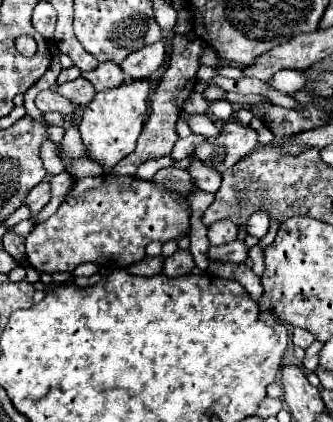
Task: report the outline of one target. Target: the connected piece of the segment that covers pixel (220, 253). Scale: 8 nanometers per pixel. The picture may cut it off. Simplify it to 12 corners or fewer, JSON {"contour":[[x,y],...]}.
{"contour":[[240,239],[210,247],[208,259],[246,263],[248,245]]}

